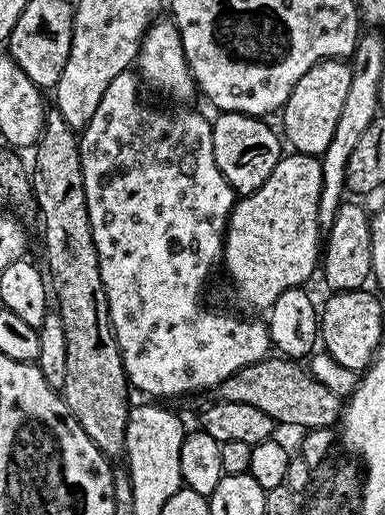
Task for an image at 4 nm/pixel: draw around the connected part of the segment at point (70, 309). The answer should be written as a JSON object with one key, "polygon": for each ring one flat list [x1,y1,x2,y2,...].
{"polygon":[[57,108,47,109,42,135,32,150,32,198,38,201,38,210,42,213,45,269,52,283,53,297,54,294,58,297,56,312,64,320,64,336,68,340,68,376,64,376,60,393,88,440,96,444,107,460,115,460,126,452,131,391,108,312,104,280,100,280,100,260,86,207,79,141,79,135,66,123,64,116,60,116]]}

